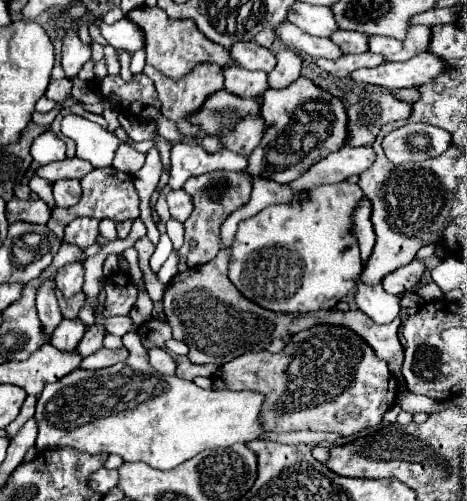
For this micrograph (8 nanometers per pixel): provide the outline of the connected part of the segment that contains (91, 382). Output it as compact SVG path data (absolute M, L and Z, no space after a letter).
M142 288L138 300L128 314L134 328L126 332L124 346L130 350L128 360L104 370L76 370L68 376L44 384L38 396L36 424L38 424L38 450L58 450L70 446L86 454L118 454L124 462L146 462L158 470L172 470L178 464L190 460L206 448L226 448L236 442L250 442L262 434L258 424L258 412L262 406L262 396L258 392L232 392L232 390L202 390L194 382L182 380L178 376L162 376L148 362L148 352L140 344L138 326L152 318L152 300Z

